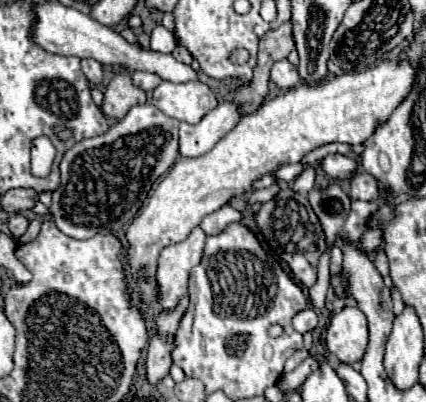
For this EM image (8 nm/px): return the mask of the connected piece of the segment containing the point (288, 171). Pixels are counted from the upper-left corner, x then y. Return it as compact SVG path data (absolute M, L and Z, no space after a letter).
M288 164L288 166L280 166L280 168L274 172L274 176L276 176L278 180L292 182L292 180L302 172L302 170L304 170L302 164Z

